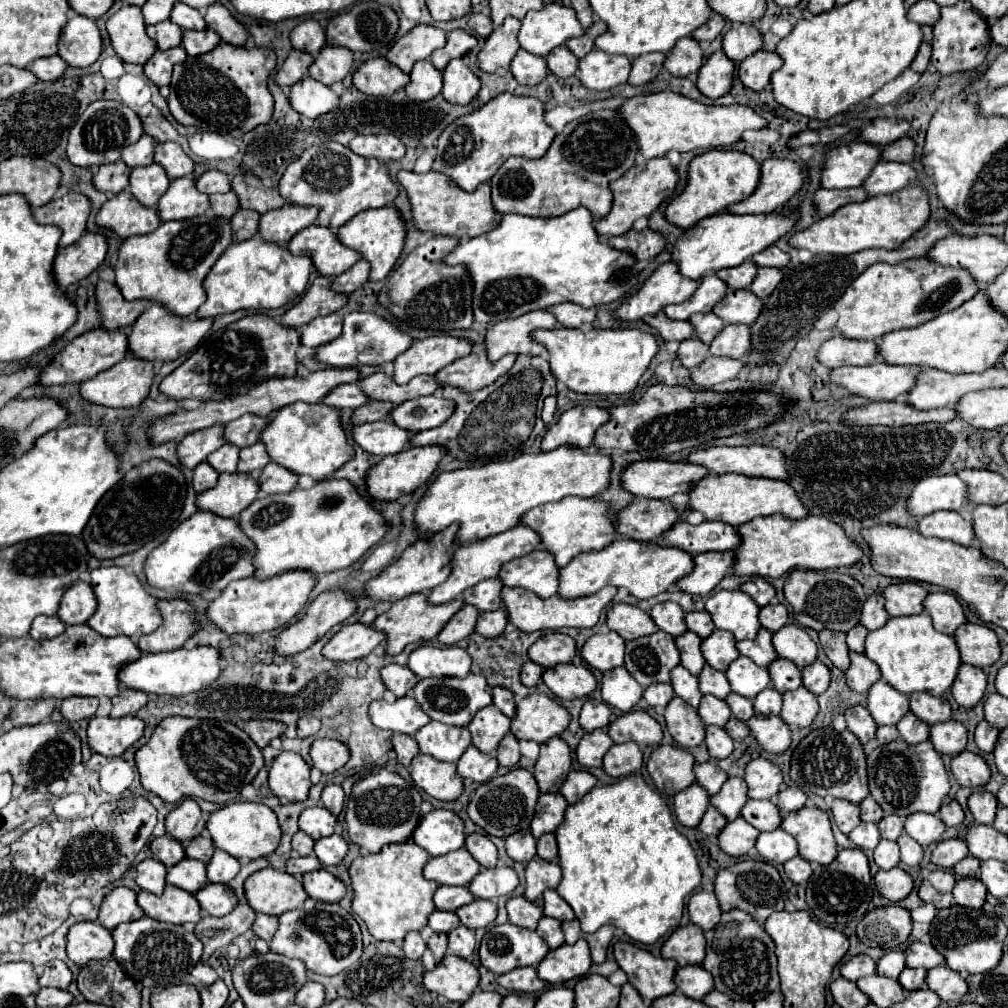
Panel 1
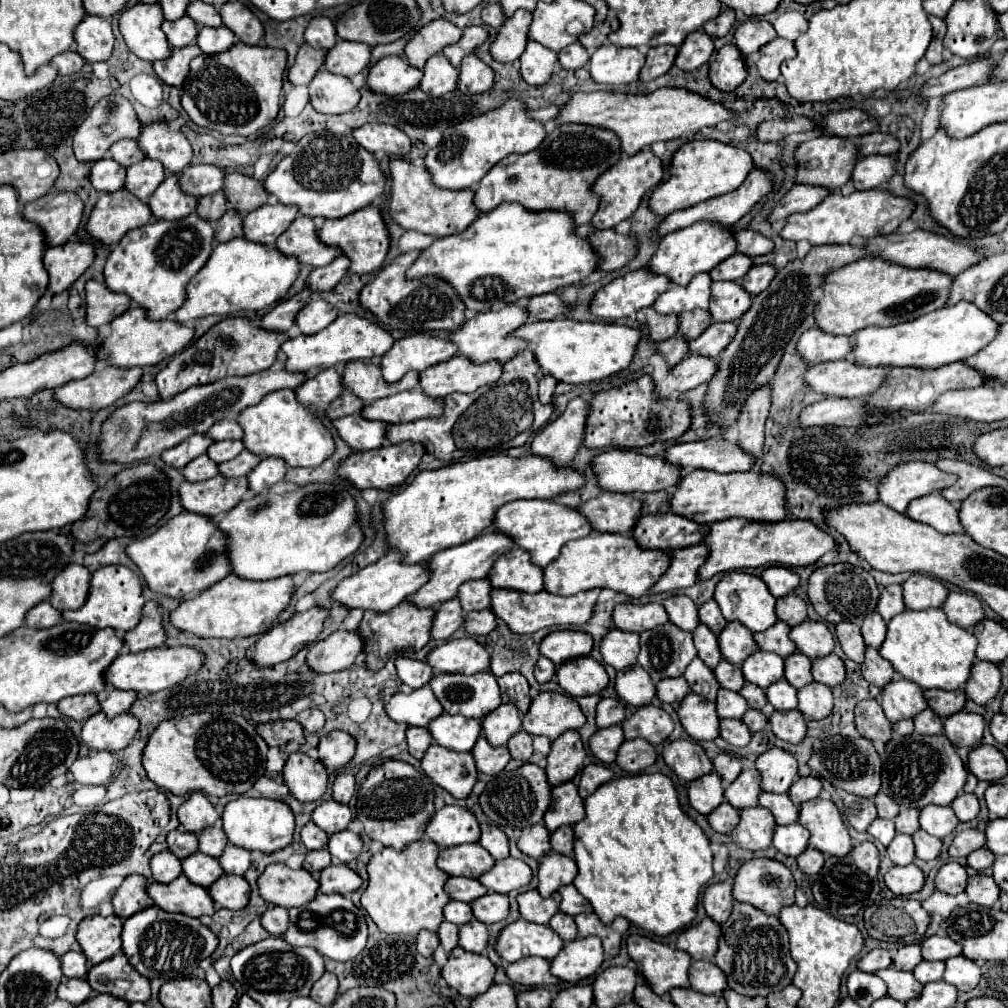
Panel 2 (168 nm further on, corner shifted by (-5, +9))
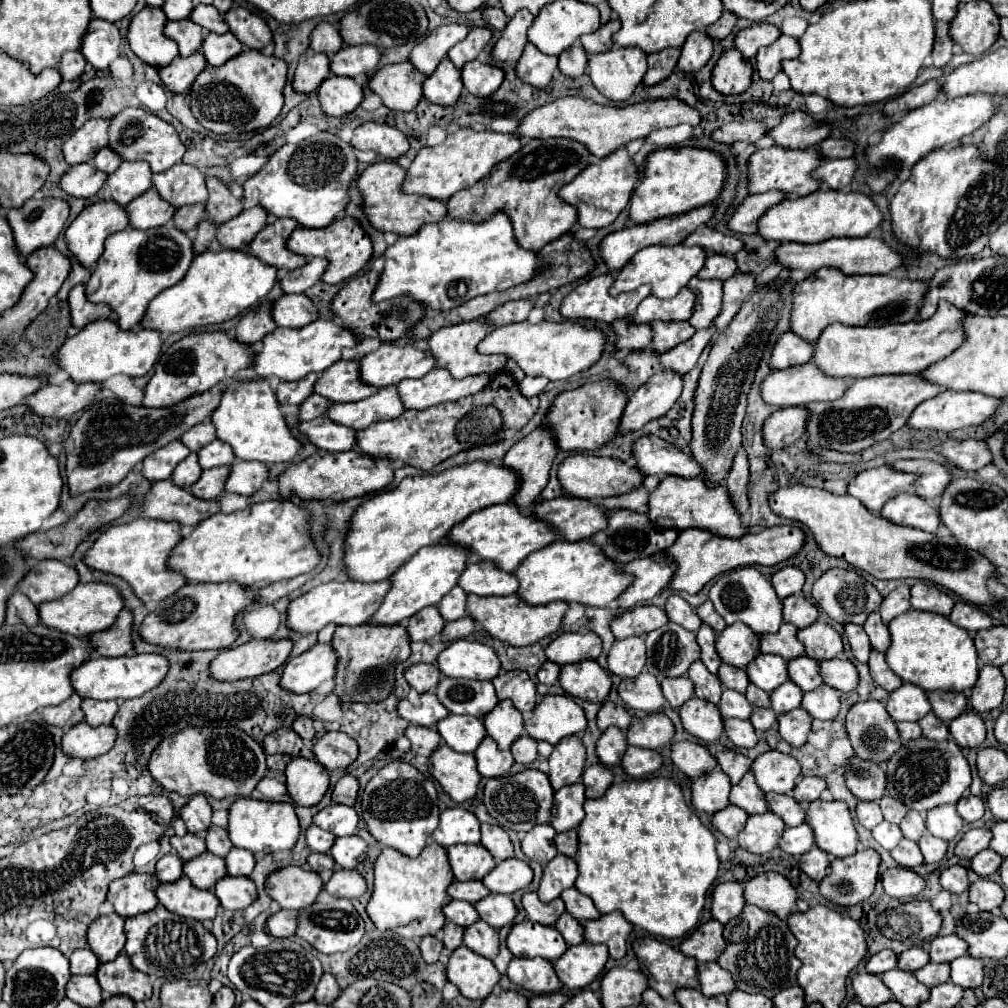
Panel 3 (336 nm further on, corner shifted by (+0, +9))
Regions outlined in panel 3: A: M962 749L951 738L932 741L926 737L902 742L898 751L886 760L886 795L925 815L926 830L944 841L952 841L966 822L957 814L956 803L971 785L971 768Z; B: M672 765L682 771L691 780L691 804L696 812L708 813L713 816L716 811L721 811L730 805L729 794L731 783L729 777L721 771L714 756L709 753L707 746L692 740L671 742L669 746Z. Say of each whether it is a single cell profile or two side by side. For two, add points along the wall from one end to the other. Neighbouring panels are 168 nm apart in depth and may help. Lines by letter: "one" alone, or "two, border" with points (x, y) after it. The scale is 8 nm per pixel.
A: two, border (955, 806), (935, 806), (925, 814)
B: two, border (718, 766), (704, 773), (691, 780)

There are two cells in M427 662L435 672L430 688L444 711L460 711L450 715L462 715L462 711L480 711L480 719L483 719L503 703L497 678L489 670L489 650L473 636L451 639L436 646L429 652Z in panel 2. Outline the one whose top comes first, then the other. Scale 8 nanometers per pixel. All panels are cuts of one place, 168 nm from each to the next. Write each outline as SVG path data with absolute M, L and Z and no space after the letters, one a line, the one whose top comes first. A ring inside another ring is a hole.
M473 636L451 639L436 646L427 656L435 674L475 675L489 670L490 655L484 645Z
M490 670L475 675L437 673L429 685L444 711L460 711L450 715L462 715L462 711L480 711L480 719L483 719L503 703L497 678L491 675Z

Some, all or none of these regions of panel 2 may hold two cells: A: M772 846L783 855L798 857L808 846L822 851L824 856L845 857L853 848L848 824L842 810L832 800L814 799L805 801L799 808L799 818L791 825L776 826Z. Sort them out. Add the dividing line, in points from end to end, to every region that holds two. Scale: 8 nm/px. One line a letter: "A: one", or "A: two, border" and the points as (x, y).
A: two, border (796, 822), (799, 822), (809, 833), (809, 845)

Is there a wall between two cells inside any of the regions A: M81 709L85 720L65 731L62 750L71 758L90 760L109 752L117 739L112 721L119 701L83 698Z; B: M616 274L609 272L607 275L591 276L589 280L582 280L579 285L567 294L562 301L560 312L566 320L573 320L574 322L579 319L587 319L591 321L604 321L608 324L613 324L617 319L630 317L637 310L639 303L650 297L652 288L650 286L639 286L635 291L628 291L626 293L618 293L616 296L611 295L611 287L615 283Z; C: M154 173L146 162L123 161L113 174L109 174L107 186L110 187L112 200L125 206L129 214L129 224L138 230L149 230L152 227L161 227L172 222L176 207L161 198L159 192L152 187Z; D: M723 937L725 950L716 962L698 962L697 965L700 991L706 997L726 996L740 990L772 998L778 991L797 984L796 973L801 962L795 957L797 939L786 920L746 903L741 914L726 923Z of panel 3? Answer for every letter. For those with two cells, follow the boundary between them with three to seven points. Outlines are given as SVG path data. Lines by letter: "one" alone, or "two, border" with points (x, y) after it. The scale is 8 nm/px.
A: two, border (83, 720), (86, 720), (93, 726), (112, 724)
B: one
C: two, border (151, 187), (147, 188), (125, 206)
D: two, border (715, 962), (731, 976), (734, 982), (734, 989)

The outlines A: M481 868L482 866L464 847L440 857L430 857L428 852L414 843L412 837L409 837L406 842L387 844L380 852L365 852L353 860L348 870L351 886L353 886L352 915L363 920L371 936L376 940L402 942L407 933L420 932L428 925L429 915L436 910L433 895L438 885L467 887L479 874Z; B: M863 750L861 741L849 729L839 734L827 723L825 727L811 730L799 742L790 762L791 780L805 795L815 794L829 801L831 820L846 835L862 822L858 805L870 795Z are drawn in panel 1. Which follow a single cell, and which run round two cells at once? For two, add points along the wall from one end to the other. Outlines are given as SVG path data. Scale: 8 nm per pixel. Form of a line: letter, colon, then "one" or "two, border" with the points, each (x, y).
A: two, border (429, 856), (421, 873), (438, 884)
B: two, border (828, 800), (841, 798), (857, 805)

